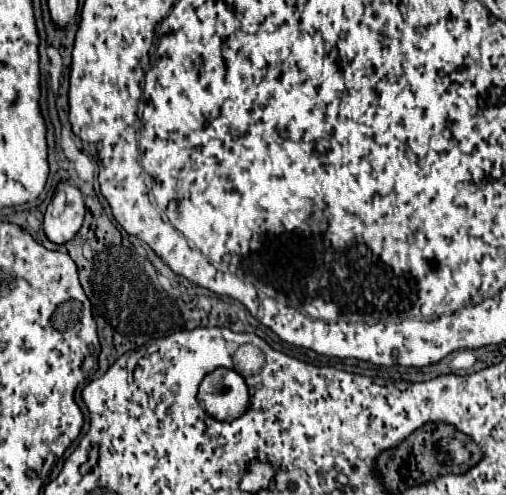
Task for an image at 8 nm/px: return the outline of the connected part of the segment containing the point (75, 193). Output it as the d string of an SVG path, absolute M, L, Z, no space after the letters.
M68 180L62 182L62 188L66 192L66 206L62 214L52 216L50 212L46 212L44 216L44 232L56 244L68 242L80 230L84 214L86 214L86 206L84 206L80 188L74 188Z

